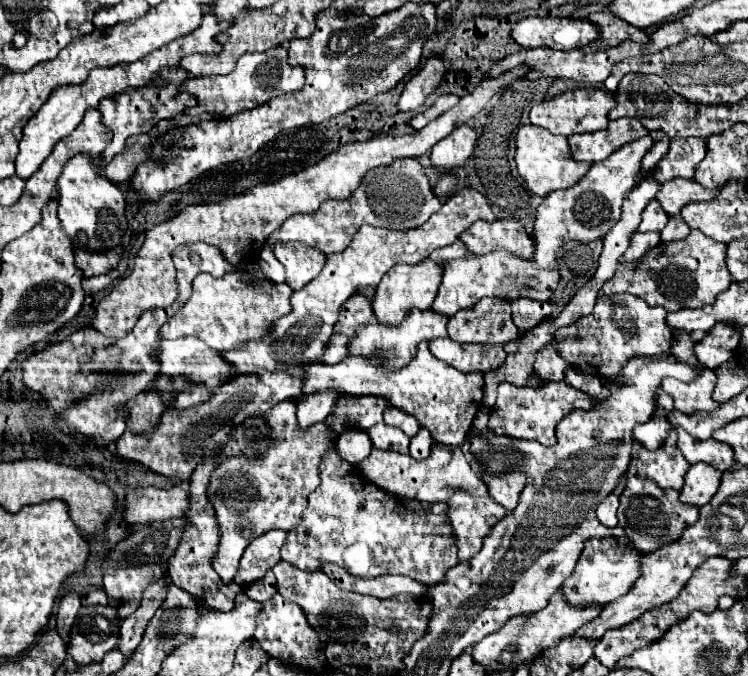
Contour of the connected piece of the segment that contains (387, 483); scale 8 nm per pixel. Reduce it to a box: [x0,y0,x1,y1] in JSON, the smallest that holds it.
[358,442,488,502]

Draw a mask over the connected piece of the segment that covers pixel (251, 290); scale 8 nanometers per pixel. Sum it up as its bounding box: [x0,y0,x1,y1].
[160,272,292,352]

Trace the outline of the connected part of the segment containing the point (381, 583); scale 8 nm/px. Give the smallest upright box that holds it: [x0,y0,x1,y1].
[322,564,430,600]

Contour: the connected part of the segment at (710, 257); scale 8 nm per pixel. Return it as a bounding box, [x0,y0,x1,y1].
[602,230,732,312]

